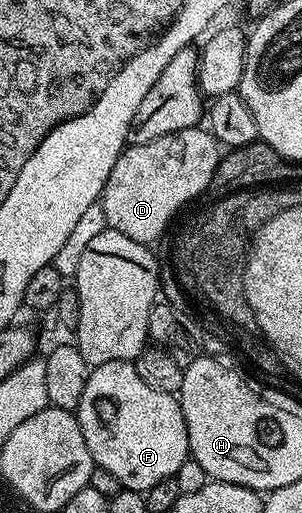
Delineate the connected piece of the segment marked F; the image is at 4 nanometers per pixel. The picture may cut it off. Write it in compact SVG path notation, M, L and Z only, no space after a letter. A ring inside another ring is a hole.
M112 361L92 366L75 416L83 431L83 439L87 439L87 451L91 451L94 466L115 475L123 489L145 494L163 479L176 477L179 467L190 460L187 423L183 419L180 400L174 394L147 387L147 383L139 379L139 371L132 361Z

